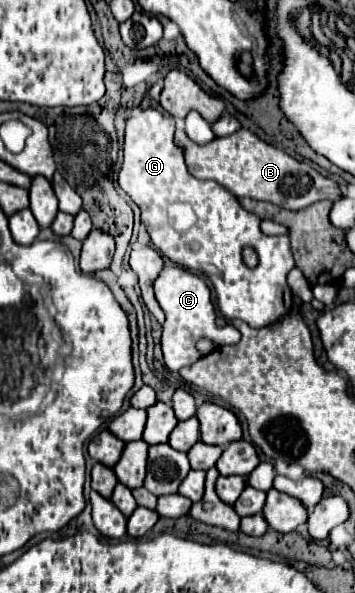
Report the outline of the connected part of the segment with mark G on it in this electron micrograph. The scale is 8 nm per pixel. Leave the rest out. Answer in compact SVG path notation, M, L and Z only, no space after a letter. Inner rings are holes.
M146 109L136 115L132 115L126 121L126 139L124 139L124 163L118 173L120 187L132 197L132 201L140 207L142 211L142 223L148 227L152 243L158 251L162 251L170 261L204 273L216 291L216 301L218 301L218 311L226 319L242 319L252 327L266 327L278 321L282 315L286 315L292 307L292 291L288 289L286 275L294 267L294 257L290 251L290 237L288 235L274 235L268 237L260 231L260 219L252 213L248 213L238 199L218 185L216 181L202 181L190 175L186 161L184 161L184 151L174 143L174 123L166 115L158 113L156 109ZM176 201L188 201L194 205L196 211L196 223L188 231L176 231L168 223L168 205ZM246 245L252 245L258 251L258 267L248 269L242 261L242 249Z

